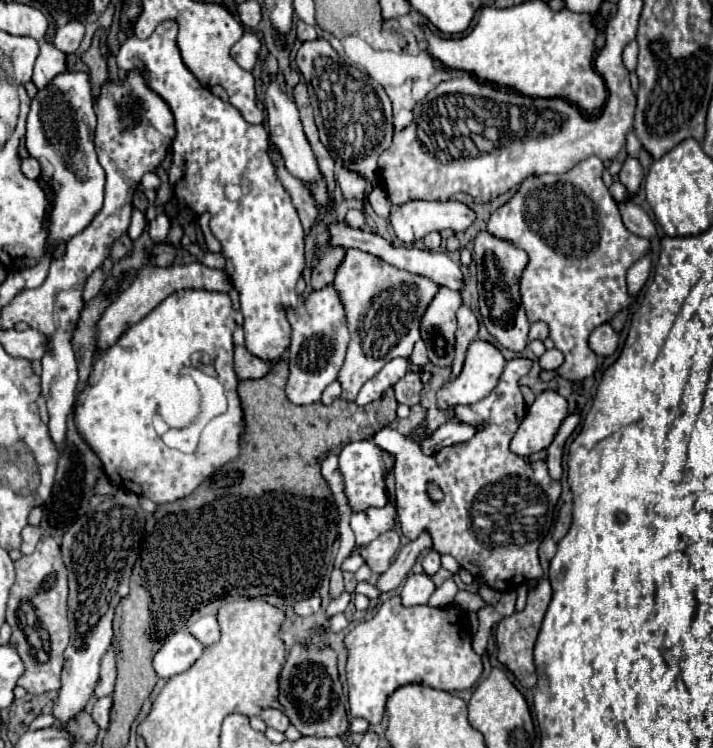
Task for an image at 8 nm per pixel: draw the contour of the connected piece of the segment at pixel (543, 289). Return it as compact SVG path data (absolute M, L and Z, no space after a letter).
M590 156L578 162L566 174L530 176L526 178L526 182L520 184L520 190L504 206L492 212L486 226L486 231L495 237L526 250L530 262L520 278L522 304L530 322L542 320L550 326L550 338L566 356L564 364L558 370L544 370L540 374L542 380L552 380L556 374L560 374L566 380L574 382L594 374L596 354L588 348L588 336L594 328L610 322L616 312L628 308L634 302L634 298L630 298L626 290L626 272L650 250L650 240L634 236L626 230L618 212L618 204L612 200L608 188L602 182L602 170L602 160Z

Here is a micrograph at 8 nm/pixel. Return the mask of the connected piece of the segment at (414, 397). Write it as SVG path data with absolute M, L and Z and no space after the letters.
M408 372L400 382L396 382L394 392L396 392L396 400L400 404L406 406L414 406L420 402L420 394L422 394L422 374L418 372Z

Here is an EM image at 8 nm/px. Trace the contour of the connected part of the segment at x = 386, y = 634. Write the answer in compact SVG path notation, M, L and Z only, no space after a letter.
M394 596L380 606L372 620L360 622L344 640L348 648L348 704L352 718L380 724L386 716L386 700L406 684L424 684L454 692L472 688L482 674L482 660L472 650L468 618L458 606L402 606Z

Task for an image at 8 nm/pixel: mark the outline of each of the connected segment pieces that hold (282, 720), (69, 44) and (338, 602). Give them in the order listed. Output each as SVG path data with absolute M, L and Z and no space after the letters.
M274 708L264 710L264 712L260 714L260 718L266 722L266 726L270 726L270 728L274 728L274 730L280 730L280 732L286 732L286 728L290 726L288 716L286 716L284 712L280 712L280 710L274 710Z
M74 20L74 22L68 22L66 26L62 26L62 28L56 30L52 44L58 50L62 50L64 54L72 54L72 52L78 50L82 38L84 38L84 24Z
M346 592L346 597L340 596L337 599L330 602L326 609L326 615L330 618L340 612L343 612L351 601L351 594Z

